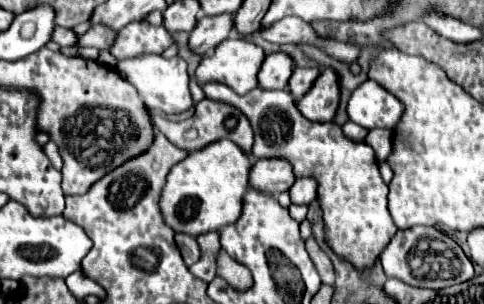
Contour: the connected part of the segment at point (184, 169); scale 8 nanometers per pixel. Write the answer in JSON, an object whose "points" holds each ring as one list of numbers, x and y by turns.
{"points":[[228,138,190,152,188,158,170,170,166,188,162,192,160,204,166,224,170,224,170,228,176,232,194,232,194,236,232,224,242,214,242,198,248,190,250,168,250,154]]}

